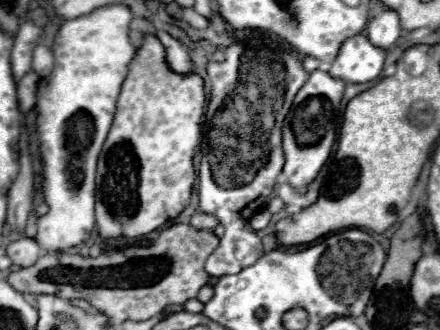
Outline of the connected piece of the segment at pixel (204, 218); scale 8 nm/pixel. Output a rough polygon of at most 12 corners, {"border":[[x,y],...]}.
{"border":[[194,213],[190,223],[198,229],[214,229],[218,225],[210,213]]}

